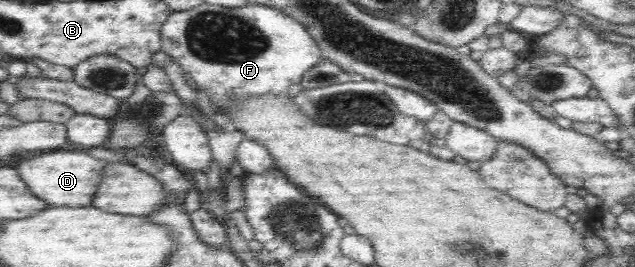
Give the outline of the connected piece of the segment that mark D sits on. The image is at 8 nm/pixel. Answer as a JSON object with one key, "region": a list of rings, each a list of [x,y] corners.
{"region":[[[65,147],[39,156],[30,155],[23,161],[18,160],[16,168],[29,191],[47,205],[87,207],[101,179],[101,171],[105,163],[78,148]]]}

